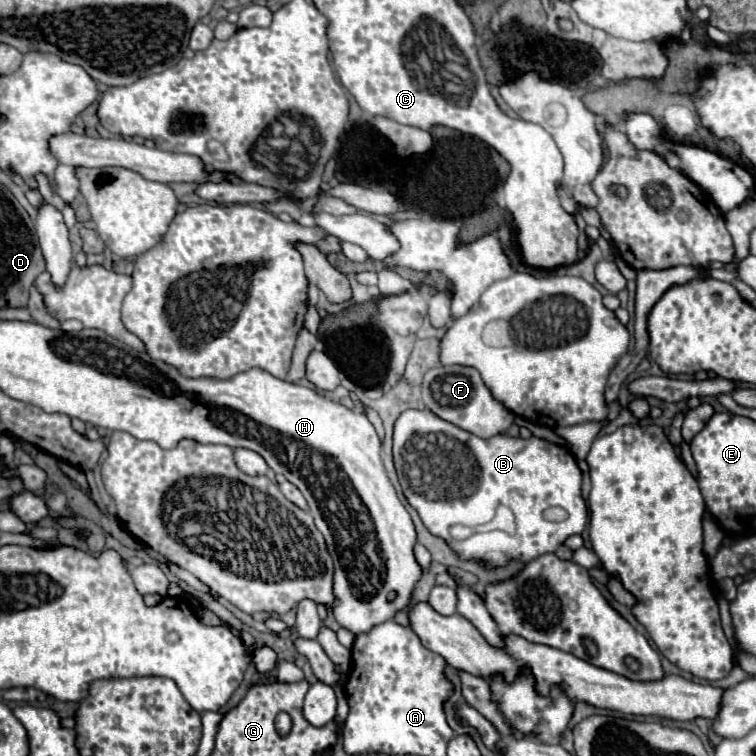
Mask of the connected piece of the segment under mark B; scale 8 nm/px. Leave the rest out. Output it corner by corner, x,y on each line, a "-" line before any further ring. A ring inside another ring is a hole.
407,409
395,421
393,461
395,461
399,483
403,487
403,493
409,505
419,513
425,527
435,537
443,537
453,549
457,549
457,545
461,543
455,543
449,537
449,527
457,523
469,525
469,527
483,525
487,523
487,519
495,517
495,509
499,503
509,505
515,513
517,533
521,537
521,557
523,557
521,561
533,561
545,553
557,551
557,547
569,535
581,533
587,525
587,505
581,497
581,471
575,463
573,453
567,447
559,447
539,437
521,439
521,437
509,437
509,435
495,435
491,439
481,439
437,417
429,409
423,409
423,411
-
553,509
563,509
565,517
551,519
551,515
547,513
551,513

